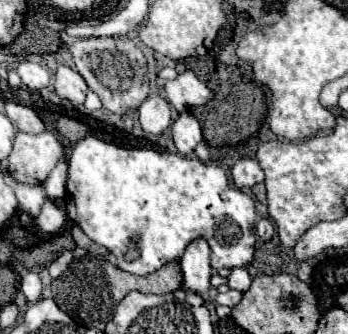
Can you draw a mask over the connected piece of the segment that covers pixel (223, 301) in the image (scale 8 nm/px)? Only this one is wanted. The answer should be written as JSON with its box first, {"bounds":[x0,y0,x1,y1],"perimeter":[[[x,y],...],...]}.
{"bounds":[215,291,243,307],"perimeter":[[[227,291],[227,293],[219,293],[215,297],[215,303],[217,305],[227,305],[227,307],[235,307],[239,305],[243,299],[243,293],[241,291]]]}

